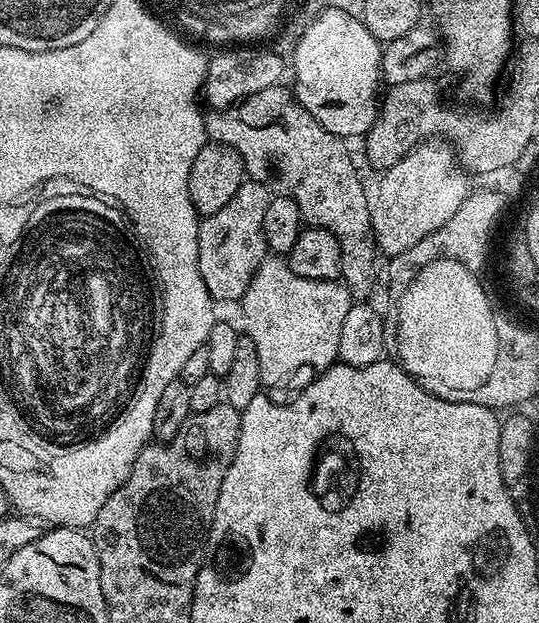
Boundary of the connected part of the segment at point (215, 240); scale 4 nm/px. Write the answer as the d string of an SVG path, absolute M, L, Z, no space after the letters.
M249 178L242 181L240 190L232 194L231 200L216 214L205 217L198 225L198 265L200 278L204 278L204 286L208 286L208 294L215 302L222 300L241 301L243 294L248 290L248 282L252 282L252 274L267 259L268 249L264 238L264 214L268 211L268 202L272 193L260 182Z

